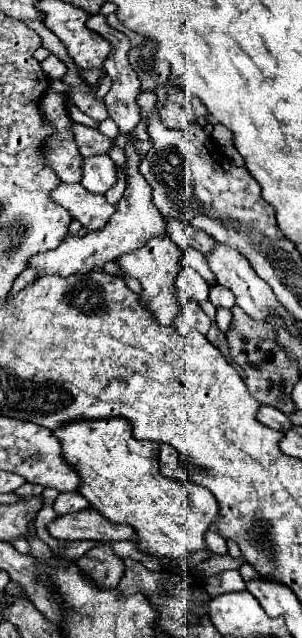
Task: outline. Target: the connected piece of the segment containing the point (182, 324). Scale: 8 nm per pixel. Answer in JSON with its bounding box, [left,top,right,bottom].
[174,301,210,335]

